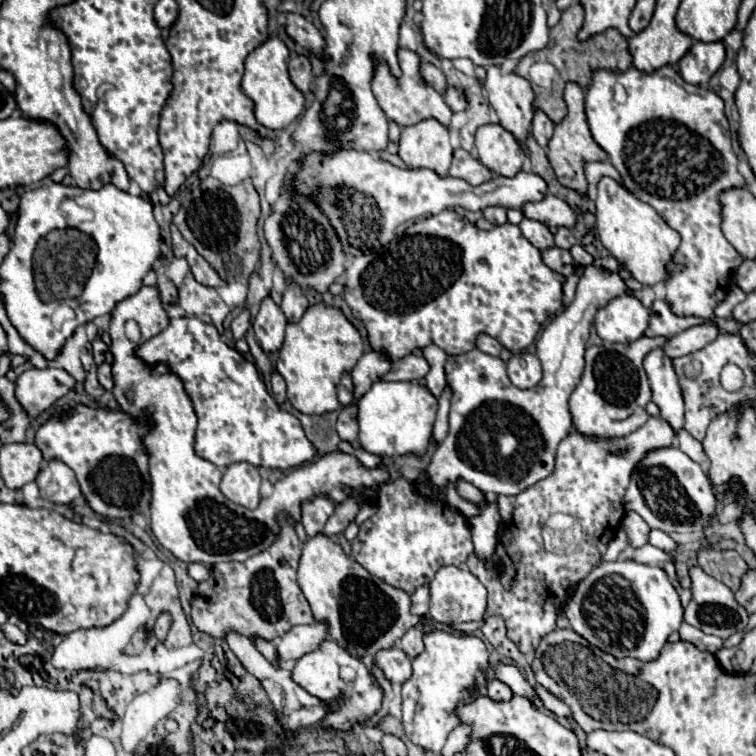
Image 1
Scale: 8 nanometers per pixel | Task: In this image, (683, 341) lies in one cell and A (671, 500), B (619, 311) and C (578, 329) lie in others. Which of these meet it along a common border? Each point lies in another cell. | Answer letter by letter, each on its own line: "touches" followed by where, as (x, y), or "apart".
A: apart
B: apart
C: apart

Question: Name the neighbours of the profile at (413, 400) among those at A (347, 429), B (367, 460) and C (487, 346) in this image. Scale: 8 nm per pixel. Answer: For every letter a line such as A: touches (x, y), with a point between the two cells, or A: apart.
A: touches (356, 420)
B: touches (370, 452)
C: apart

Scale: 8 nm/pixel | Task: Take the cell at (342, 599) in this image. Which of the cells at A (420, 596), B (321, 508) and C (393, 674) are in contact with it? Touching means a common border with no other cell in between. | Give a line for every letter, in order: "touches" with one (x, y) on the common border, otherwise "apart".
A: touches (411, 611)
B: touches (315, 535)
C: touches (383, 649)

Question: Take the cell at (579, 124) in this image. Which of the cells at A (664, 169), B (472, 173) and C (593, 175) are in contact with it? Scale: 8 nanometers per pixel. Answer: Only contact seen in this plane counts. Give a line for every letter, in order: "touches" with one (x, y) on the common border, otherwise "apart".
A: touches (590, 130)
B: apart
C: touches (584, 170)

